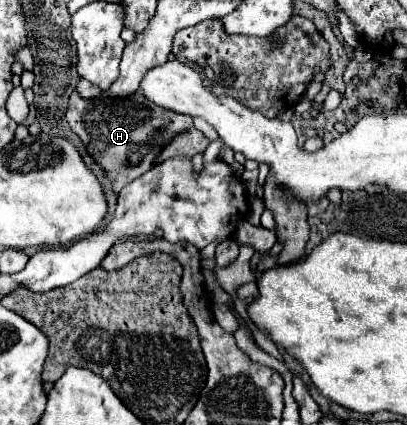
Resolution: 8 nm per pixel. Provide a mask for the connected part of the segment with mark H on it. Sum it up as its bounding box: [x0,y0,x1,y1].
[65,90,193,192]

